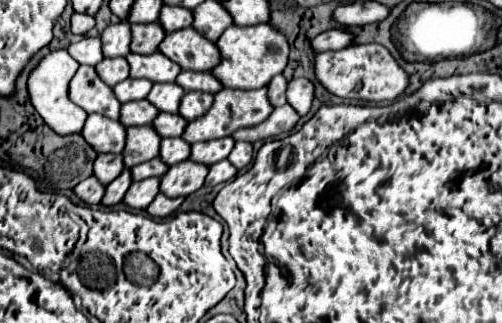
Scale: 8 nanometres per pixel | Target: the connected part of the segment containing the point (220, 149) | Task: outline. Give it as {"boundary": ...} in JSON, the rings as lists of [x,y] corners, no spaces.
{"boundary":[[[226,136],[226,140],[210,140],[206,144],[192,144],[190,160],[212,166],[218,160],[228,158],[232,148],[234,148],[234,138],[232,136]]]}

